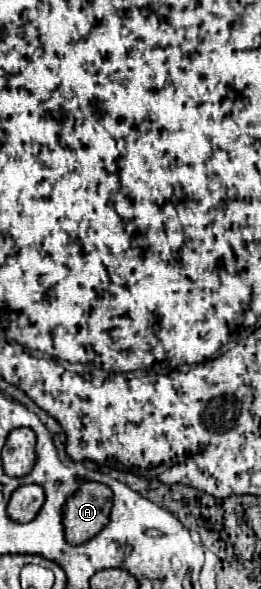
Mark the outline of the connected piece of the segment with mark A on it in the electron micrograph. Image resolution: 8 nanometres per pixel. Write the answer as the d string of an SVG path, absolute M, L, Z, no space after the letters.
M84 482L64 508L66 540L70 544L92 540L110 522L112 498L114 494L106 484Z

